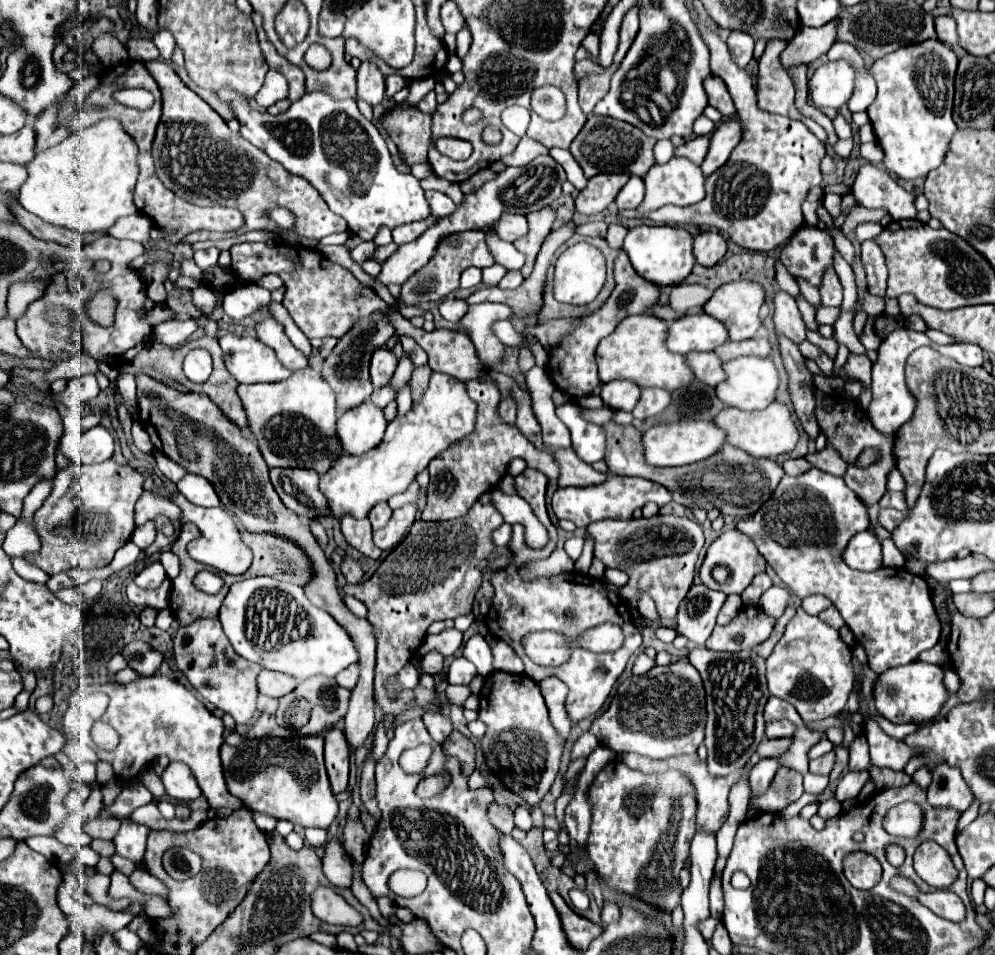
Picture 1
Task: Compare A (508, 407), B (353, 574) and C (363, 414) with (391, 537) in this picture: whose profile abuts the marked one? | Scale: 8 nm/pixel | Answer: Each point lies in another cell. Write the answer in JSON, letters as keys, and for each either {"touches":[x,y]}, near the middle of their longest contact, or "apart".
{"A":"apart","B":"apart","C":"apart"}

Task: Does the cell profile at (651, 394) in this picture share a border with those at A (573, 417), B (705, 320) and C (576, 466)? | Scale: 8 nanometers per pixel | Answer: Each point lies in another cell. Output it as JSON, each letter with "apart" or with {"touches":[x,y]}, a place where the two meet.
{"A":"apart","B":"apart","C":"apart"}

